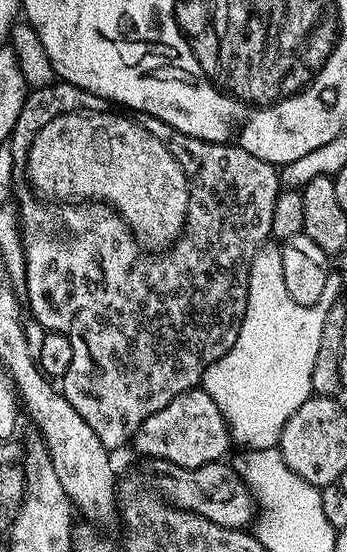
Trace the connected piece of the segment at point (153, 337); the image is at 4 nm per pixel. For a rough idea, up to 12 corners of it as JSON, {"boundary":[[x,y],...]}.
{"boundary":[[144,112],[191,205],[139,256],[18,201],[30,315],[109,450],[237,342],[276,165]]}

